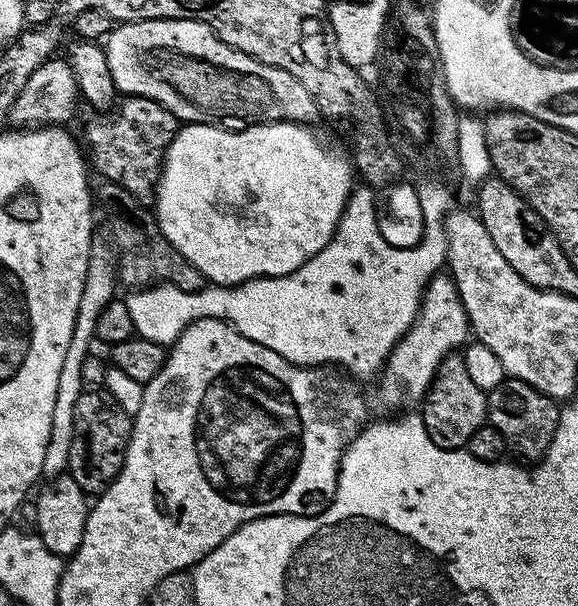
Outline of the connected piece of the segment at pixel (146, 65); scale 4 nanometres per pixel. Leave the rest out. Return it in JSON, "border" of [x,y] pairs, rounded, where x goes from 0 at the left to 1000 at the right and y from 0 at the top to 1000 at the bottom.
{"border":[[[216,35],[202,40],[194,53],[183,63],[183,79],[180,89],[187,99],[190,111],[190,124],[197,130],[202,149],[209,155],[227,157],[230,160],[260,160],[265,158],[263,127],[270,134],[279,134],[284,140],[292,140],[301,152],[311,160],[320,160],[332,173],[341,173],[353,186],[362,186],[362,195],[381,196],[374,193],[410,193],[415,203],[462,203],[467,200],[517,200],[531,201],[536,186],[536,168],[531,160],[528,145],[516,137],[509,125],[502,124],[502,117],[483,114],[481,111],[467,111],[460,104],[453,104],[446,97],[439,97],[433,91],[426,91],[419,84],[412,84],[405,78],[398,78],[382,61],[374,59],[374,50],[358,35]]]}

